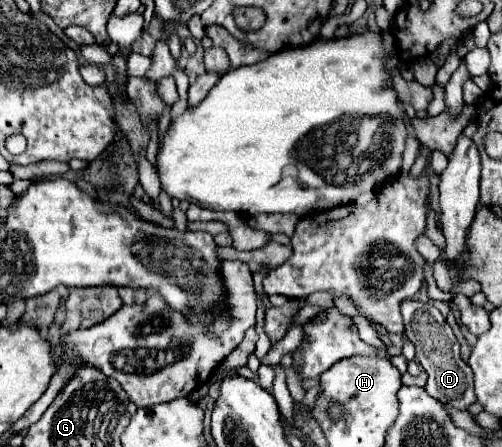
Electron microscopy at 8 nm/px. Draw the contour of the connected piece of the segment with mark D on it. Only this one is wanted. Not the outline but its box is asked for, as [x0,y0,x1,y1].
[401,300,475,410]

